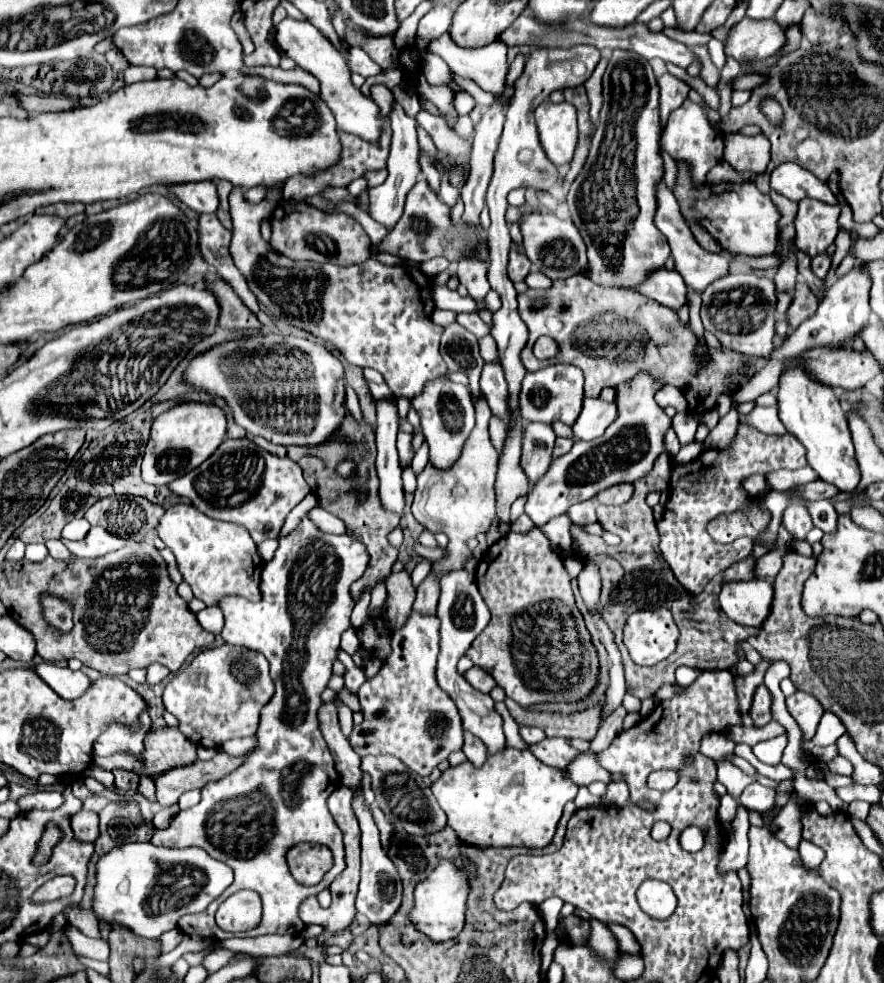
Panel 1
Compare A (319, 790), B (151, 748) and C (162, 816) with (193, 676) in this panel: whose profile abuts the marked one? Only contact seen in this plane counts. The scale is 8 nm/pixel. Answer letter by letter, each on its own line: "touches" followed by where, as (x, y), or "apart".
A: touches (268, 672)
B: touches (186, 737)
C: apart

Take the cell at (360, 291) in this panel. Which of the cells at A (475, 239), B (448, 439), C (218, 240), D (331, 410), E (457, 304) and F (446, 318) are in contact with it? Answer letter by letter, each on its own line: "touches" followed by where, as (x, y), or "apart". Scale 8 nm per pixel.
A: touches (410, 264)
B: touches (428, 382)
C: touches (241, 272)
D: touches (322, 341)
E: touches (432, 297)
F: touches (434, 322)

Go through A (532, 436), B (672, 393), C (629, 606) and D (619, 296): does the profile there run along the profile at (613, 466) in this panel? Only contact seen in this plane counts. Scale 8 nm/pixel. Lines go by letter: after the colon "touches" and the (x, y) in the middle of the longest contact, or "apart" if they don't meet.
A: touches (544, 475)
B: touches (655, 399)
C: touches (651, 468)
D: touches (640, 374)

